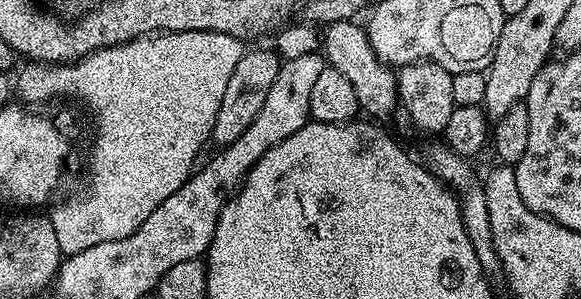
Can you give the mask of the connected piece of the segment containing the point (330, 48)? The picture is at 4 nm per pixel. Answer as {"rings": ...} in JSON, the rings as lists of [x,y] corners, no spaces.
{"rings":[[[345,20],[329,25],[324,32],[324,56],[329,67],[340,70],[348,82],[352,82],[352,90],[356,90],[359,109],[367,112],[367,117],[390,116],[394,107],[399,107],[398,78],[391,65],[384,64],[372,50],[372,44],[361,23]]]}

